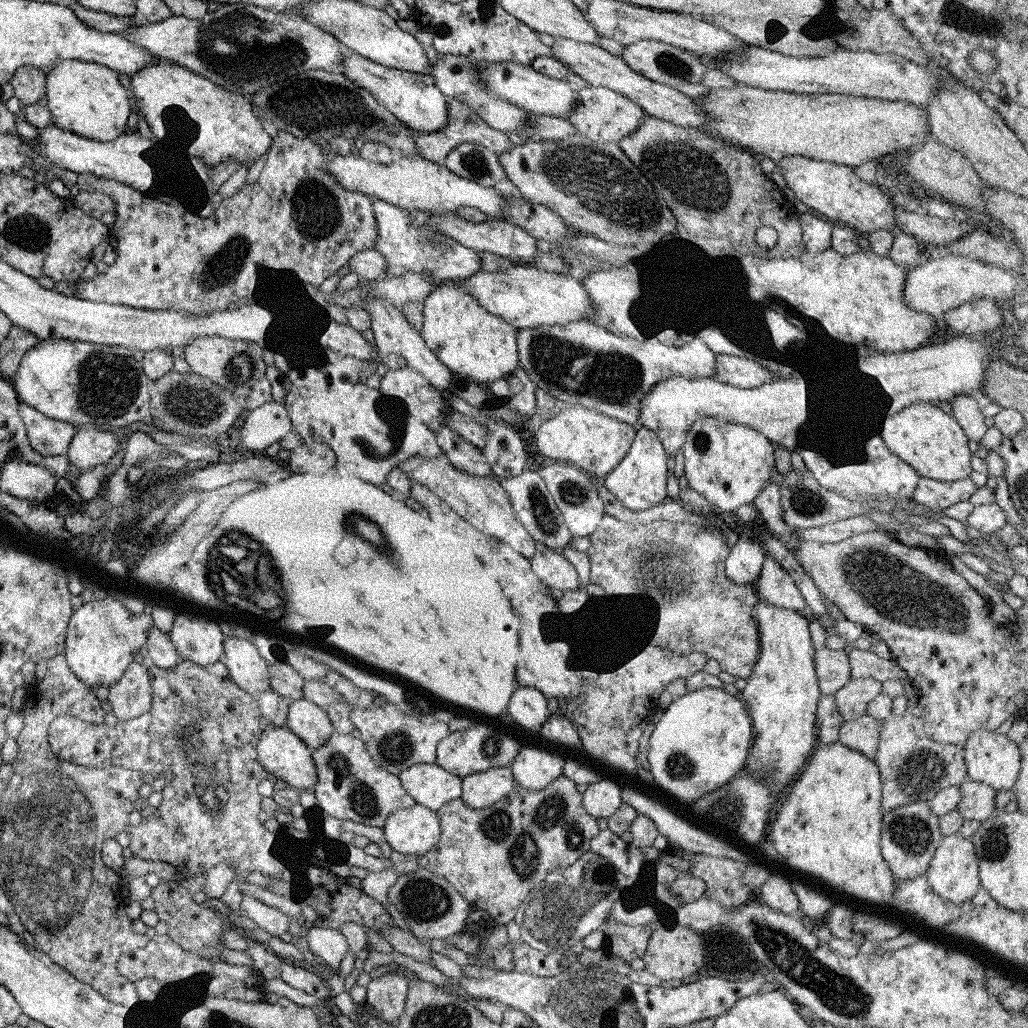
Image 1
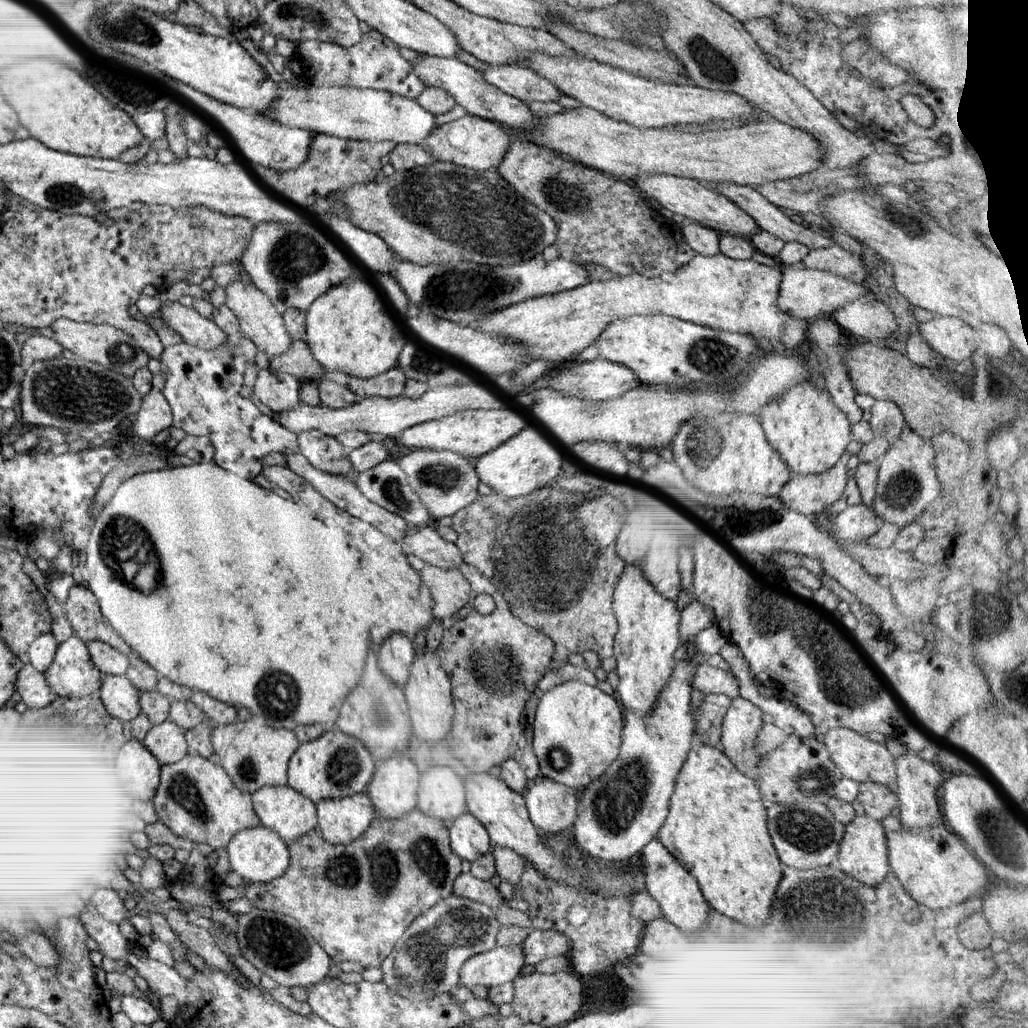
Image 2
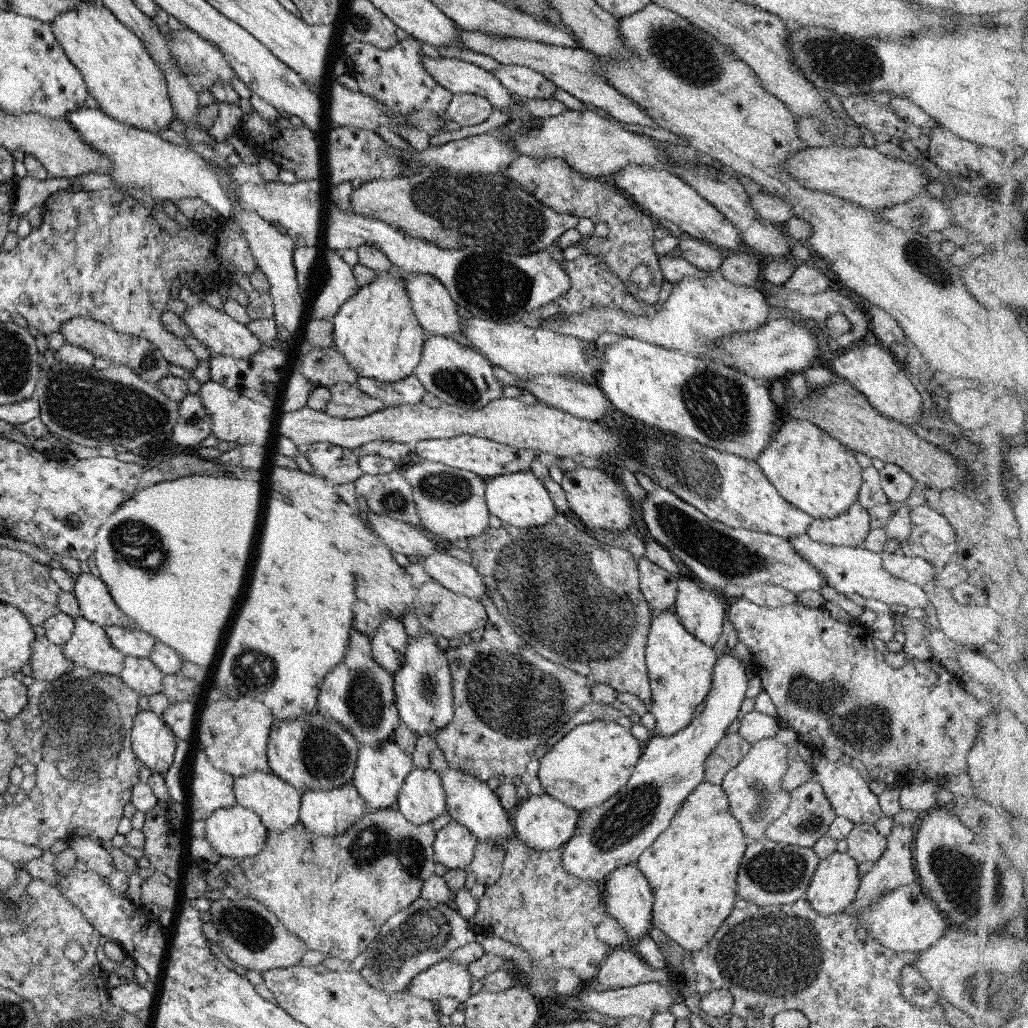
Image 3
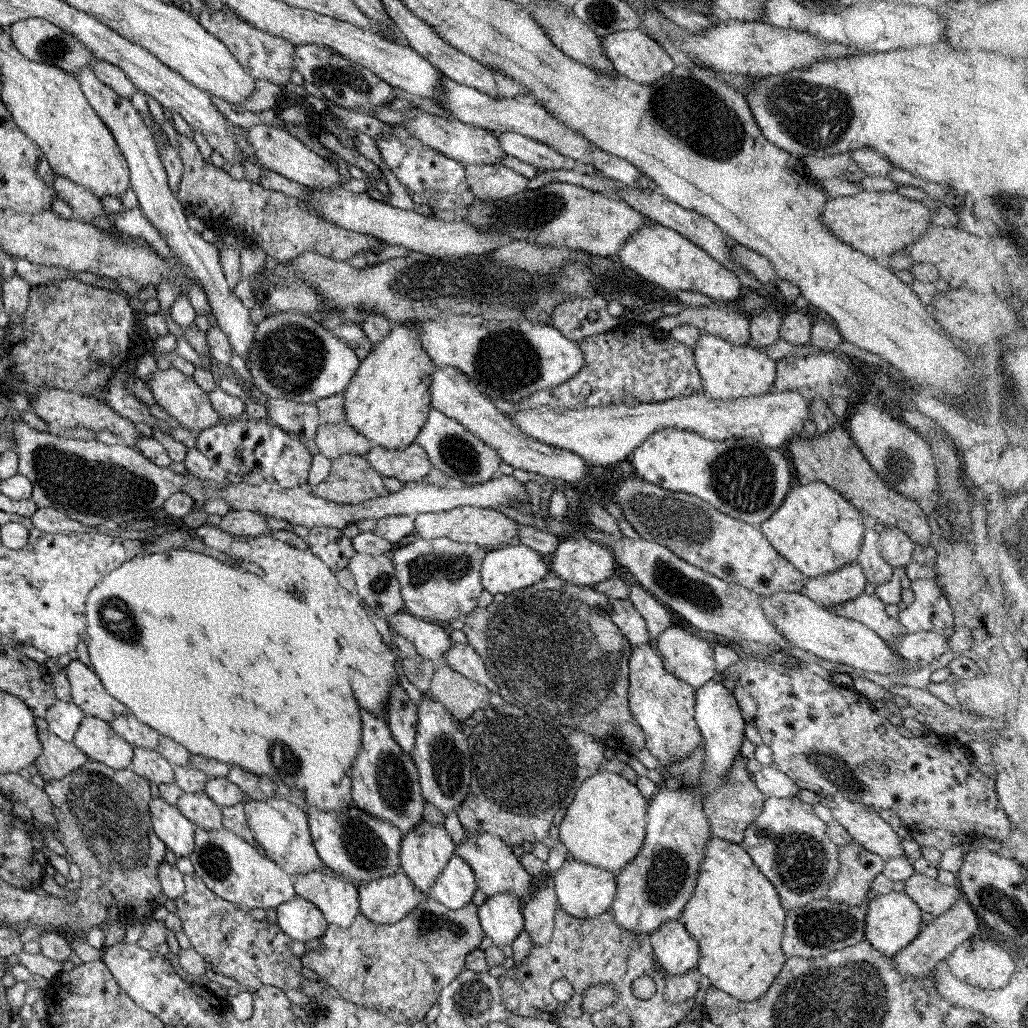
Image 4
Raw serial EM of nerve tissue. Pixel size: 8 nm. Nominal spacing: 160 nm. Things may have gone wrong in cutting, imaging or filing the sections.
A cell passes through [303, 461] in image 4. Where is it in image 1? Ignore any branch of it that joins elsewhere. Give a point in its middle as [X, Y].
[406, 388]

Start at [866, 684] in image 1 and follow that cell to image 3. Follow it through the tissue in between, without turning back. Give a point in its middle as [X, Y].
[729, 754]

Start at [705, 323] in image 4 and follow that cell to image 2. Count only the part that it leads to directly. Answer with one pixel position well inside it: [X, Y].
[702, 239]

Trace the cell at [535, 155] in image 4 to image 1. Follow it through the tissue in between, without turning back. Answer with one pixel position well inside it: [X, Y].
[665, 64]

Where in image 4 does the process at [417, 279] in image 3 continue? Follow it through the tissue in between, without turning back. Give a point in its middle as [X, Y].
[451, 394]

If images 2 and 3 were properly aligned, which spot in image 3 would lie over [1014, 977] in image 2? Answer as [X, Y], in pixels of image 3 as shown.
[954, 1027]

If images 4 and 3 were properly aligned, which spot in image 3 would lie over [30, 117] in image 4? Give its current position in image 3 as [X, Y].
[71, 43]

